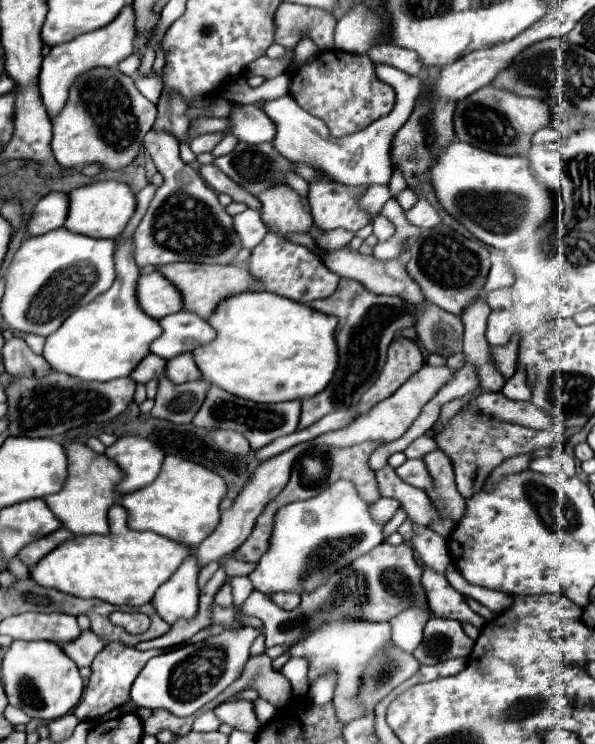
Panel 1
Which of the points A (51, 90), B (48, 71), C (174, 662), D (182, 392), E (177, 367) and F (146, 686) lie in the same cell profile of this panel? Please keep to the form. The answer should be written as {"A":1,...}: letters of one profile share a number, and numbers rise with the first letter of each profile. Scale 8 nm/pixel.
{"A":1,"B":1,"C":2,"D":3,"E":4,"F":2}

